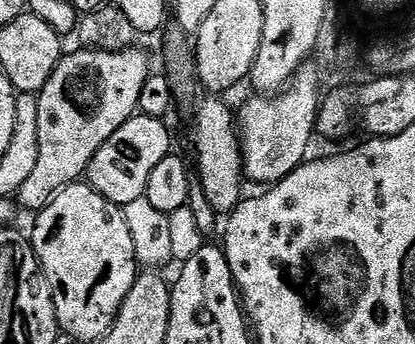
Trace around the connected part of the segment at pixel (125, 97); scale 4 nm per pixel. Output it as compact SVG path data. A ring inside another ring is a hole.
M82 47L81 52L62 55L55 66L51 78L47 78L47 86L37 96L39 106L39 166L27 177L27 182L17 191L16 199L30 214L36 214L53 201L57 193L69 184L76 184L89 171L91 158L138 111L139 94L143 90L143 82L151 74L149 56L140 52L140 47L125 48L121 52L99 52L95 48Z

